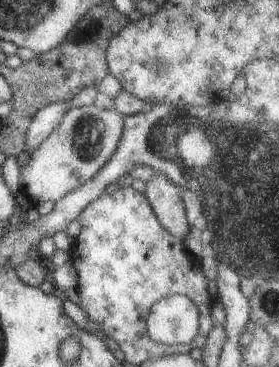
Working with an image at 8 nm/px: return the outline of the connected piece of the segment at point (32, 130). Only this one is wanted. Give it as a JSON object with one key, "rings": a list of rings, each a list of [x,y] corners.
{"rings":[[[55,101],[38,110],[26,128],[24,138],[24,151],[33,152],[47,138],[47,135],[55,128],[55,124],[67,110],[65,101]]]}

